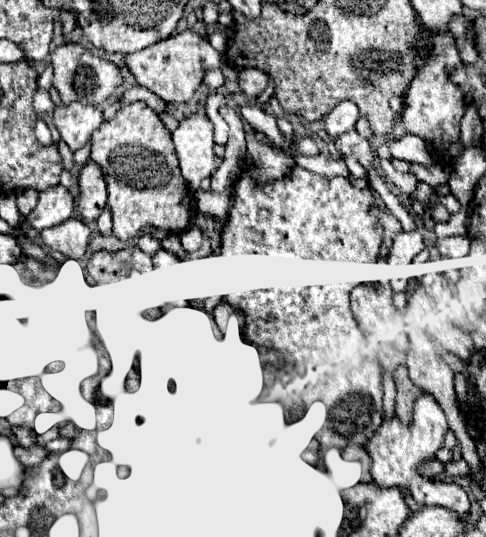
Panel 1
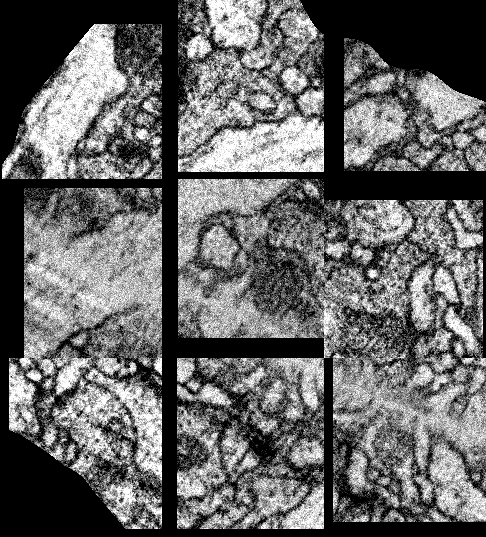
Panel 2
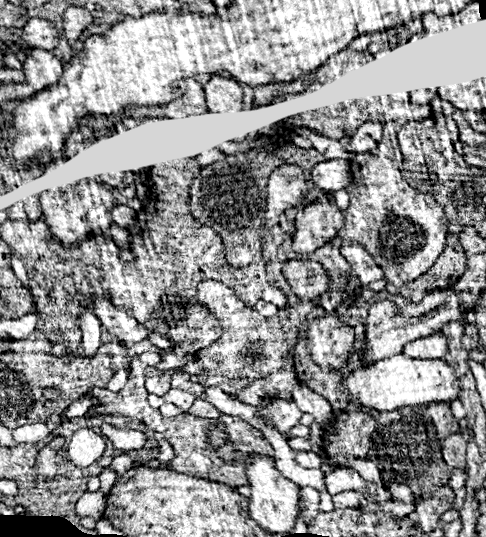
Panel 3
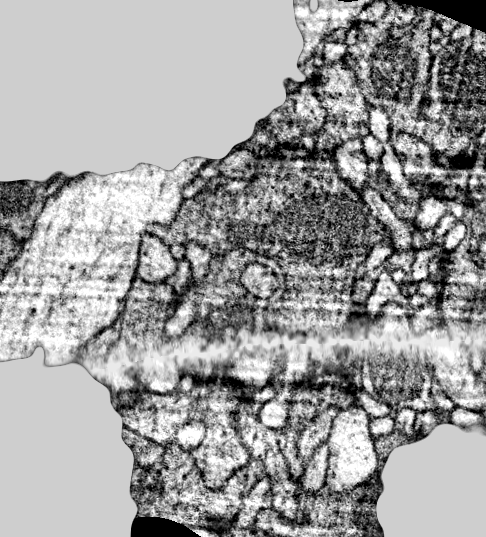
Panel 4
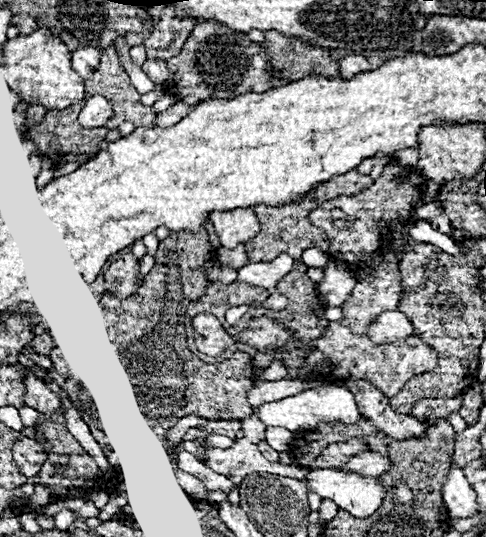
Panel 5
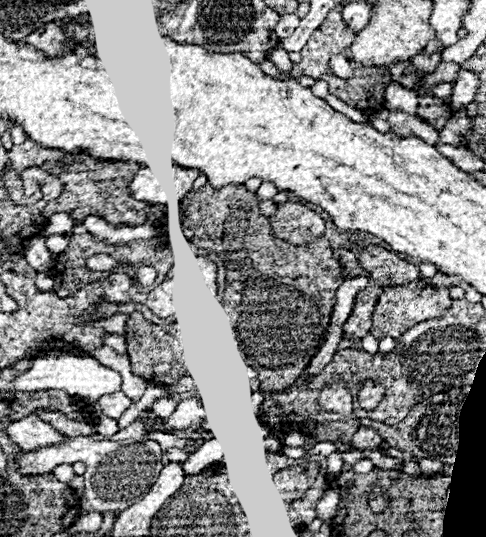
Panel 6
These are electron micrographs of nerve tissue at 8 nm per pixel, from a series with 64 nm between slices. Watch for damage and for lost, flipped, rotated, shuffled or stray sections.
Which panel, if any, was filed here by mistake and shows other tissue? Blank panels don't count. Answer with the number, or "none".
1

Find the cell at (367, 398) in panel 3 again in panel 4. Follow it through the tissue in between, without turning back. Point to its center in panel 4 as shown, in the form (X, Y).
(353, 462)

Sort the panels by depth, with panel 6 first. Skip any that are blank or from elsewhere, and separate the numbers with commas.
6, 5, 4, 2, 3

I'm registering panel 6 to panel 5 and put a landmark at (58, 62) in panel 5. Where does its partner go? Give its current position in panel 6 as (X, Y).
(379, 22)

